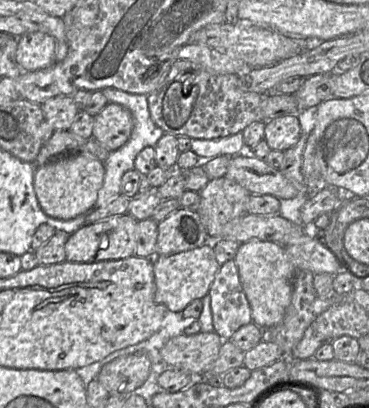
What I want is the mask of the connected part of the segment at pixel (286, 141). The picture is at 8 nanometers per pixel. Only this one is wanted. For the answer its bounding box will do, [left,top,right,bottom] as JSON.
[265,115,301,151]

